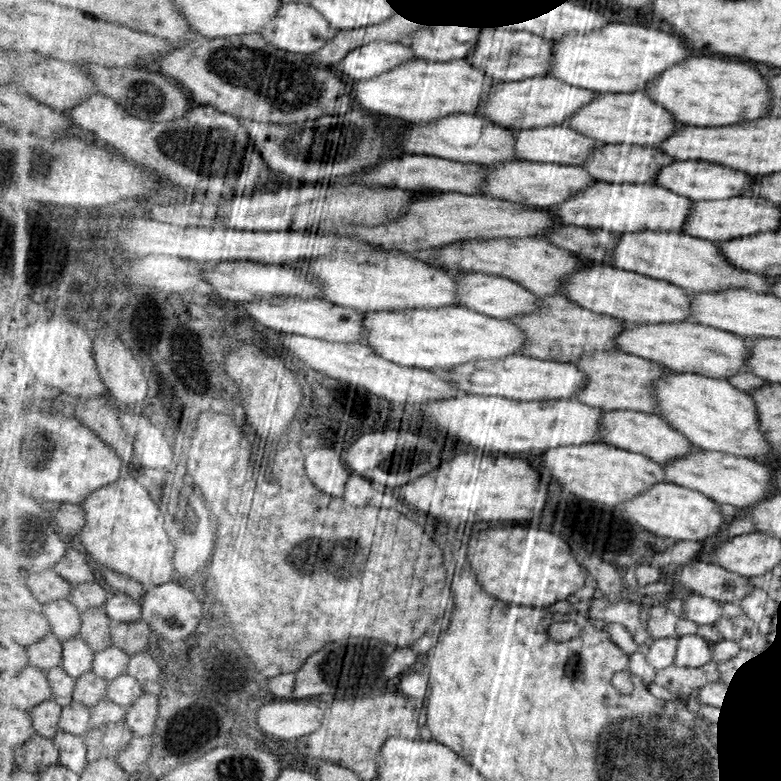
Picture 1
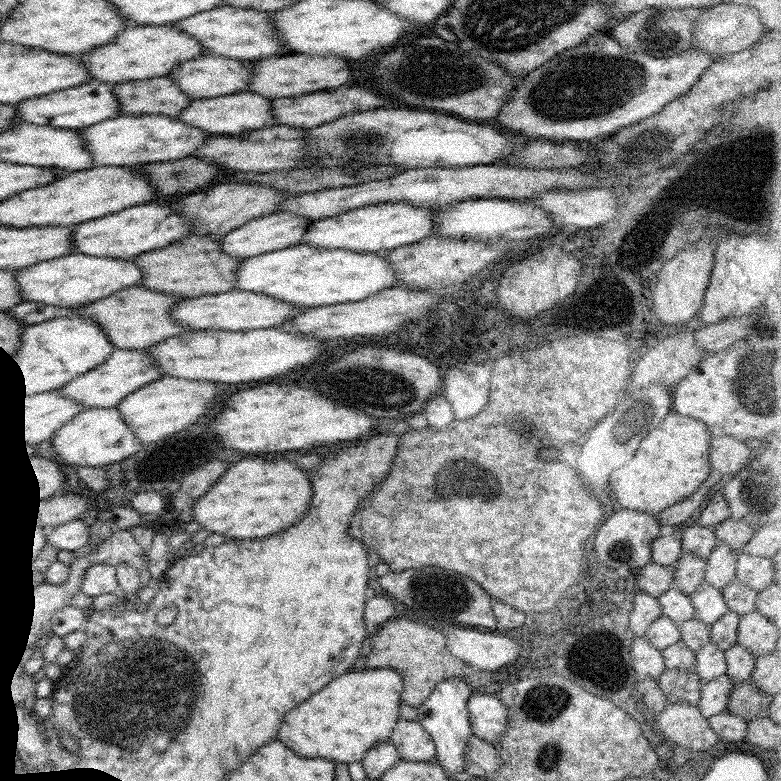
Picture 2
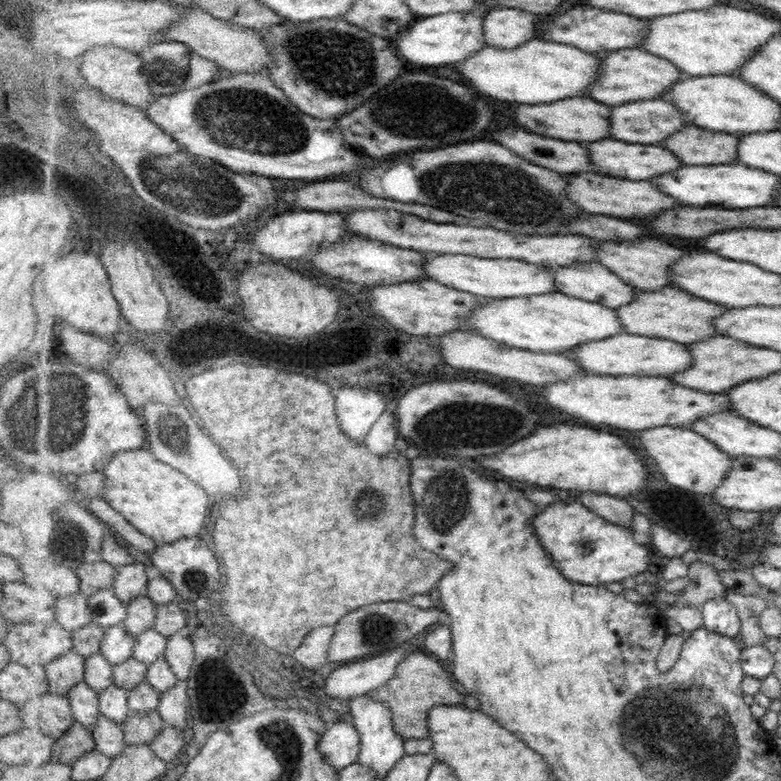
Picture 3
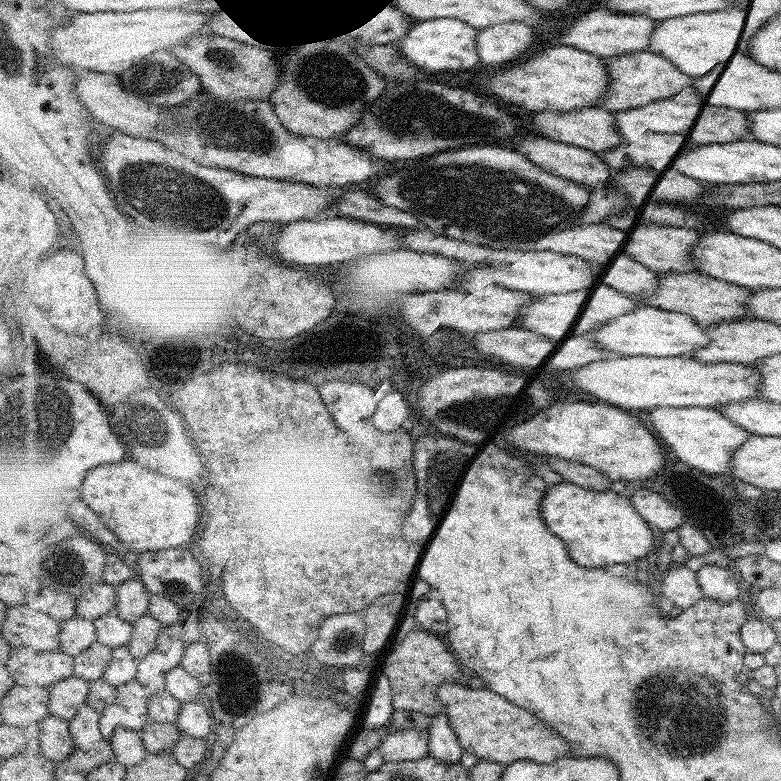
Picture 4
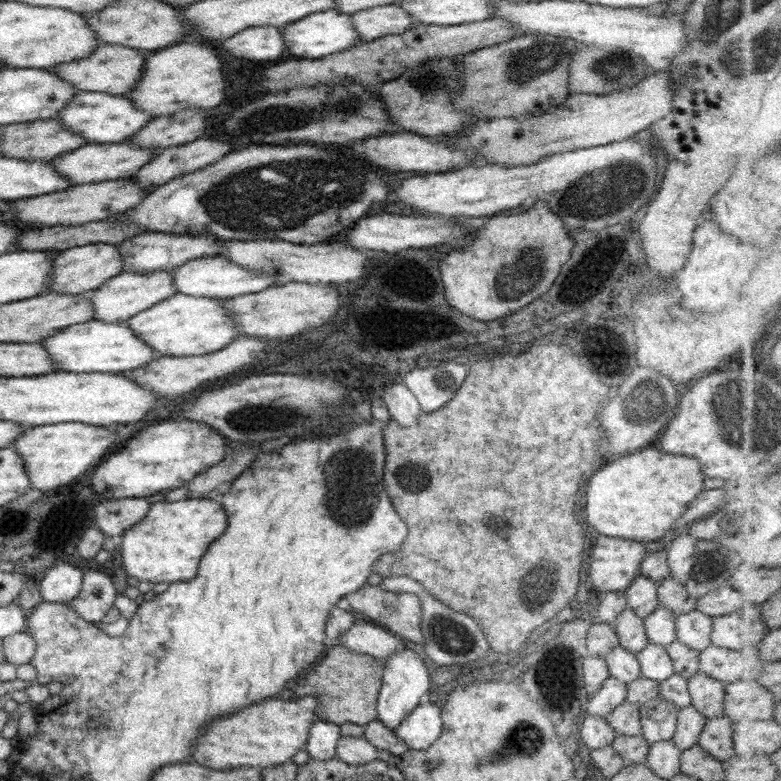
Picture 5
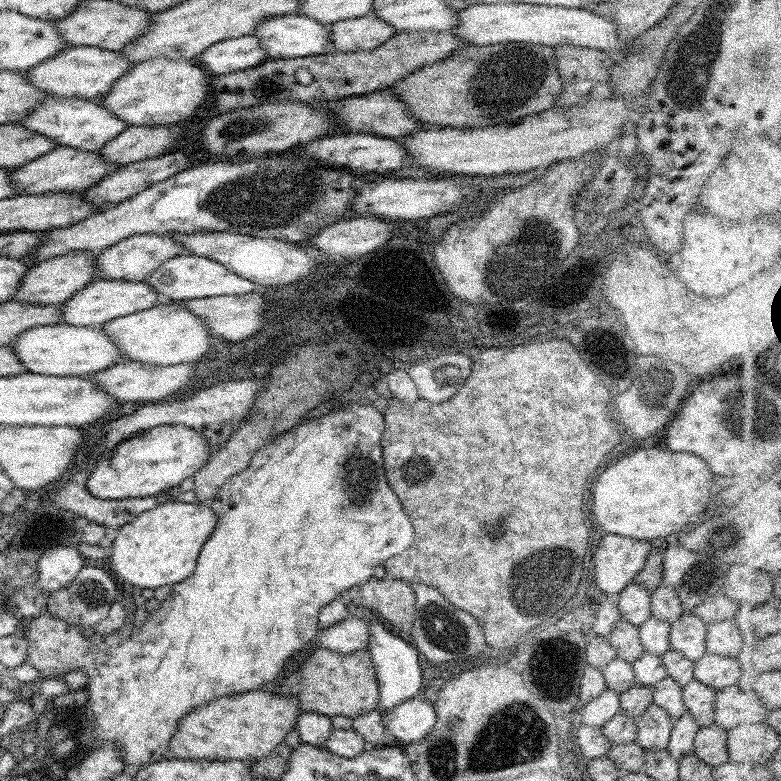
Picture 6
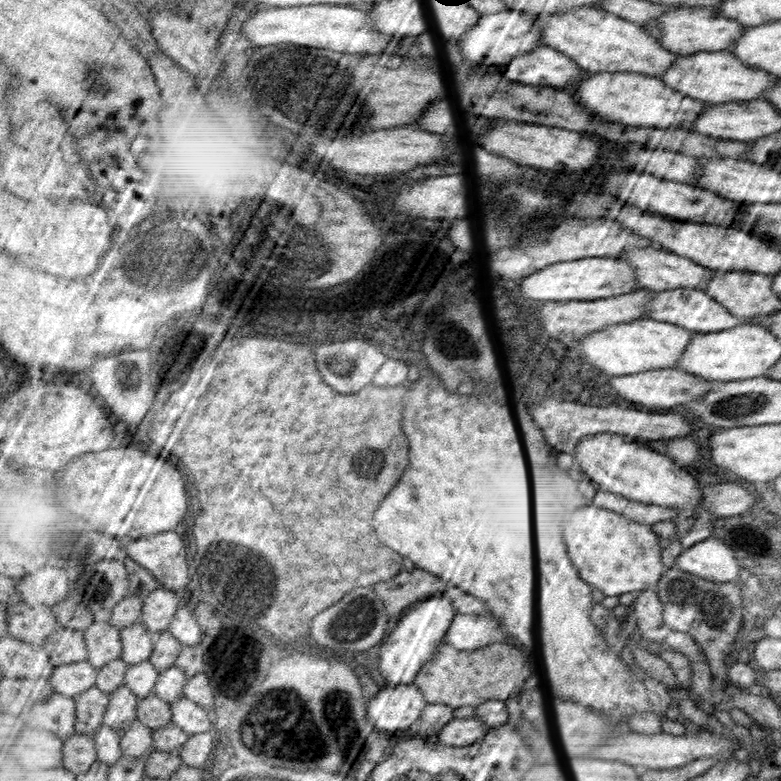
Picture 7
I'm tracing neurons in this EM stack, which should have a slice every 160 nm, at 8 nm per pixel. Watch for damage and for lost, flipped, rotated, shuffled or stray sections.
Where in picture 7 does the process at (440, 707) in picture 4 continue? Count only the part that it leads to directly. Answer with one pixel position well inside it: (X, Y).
(459, 678)

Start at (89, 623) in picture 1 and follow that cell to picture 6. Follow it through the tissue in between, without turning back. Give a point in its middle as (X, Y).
(623, 638)

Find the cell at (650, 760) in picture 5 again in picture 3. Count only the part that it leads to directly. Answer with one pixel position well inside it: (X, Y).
(110, 737)

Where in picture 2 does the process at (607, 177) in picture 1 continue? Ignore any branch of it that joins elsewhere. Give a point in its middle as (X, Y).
(159, 97)

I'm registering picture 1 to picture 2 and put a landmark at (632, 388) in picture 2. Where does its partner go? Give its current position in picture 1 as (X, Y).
(163, 453)

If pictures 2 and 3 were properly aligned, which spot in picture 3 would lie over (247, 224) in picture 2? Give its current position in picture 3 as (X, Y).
(578, 264)

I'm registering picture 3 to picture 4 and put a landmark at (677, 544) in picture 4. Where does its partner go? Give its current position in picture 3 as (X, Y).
(683, 569)

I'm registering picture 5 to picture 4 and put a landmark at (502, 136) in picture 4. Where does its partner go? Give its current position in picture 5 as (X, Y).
(279, 125)

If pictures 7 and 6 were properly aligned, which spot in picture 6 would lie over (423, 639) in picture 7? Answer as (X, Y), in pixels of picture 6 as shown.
(371, 641)

